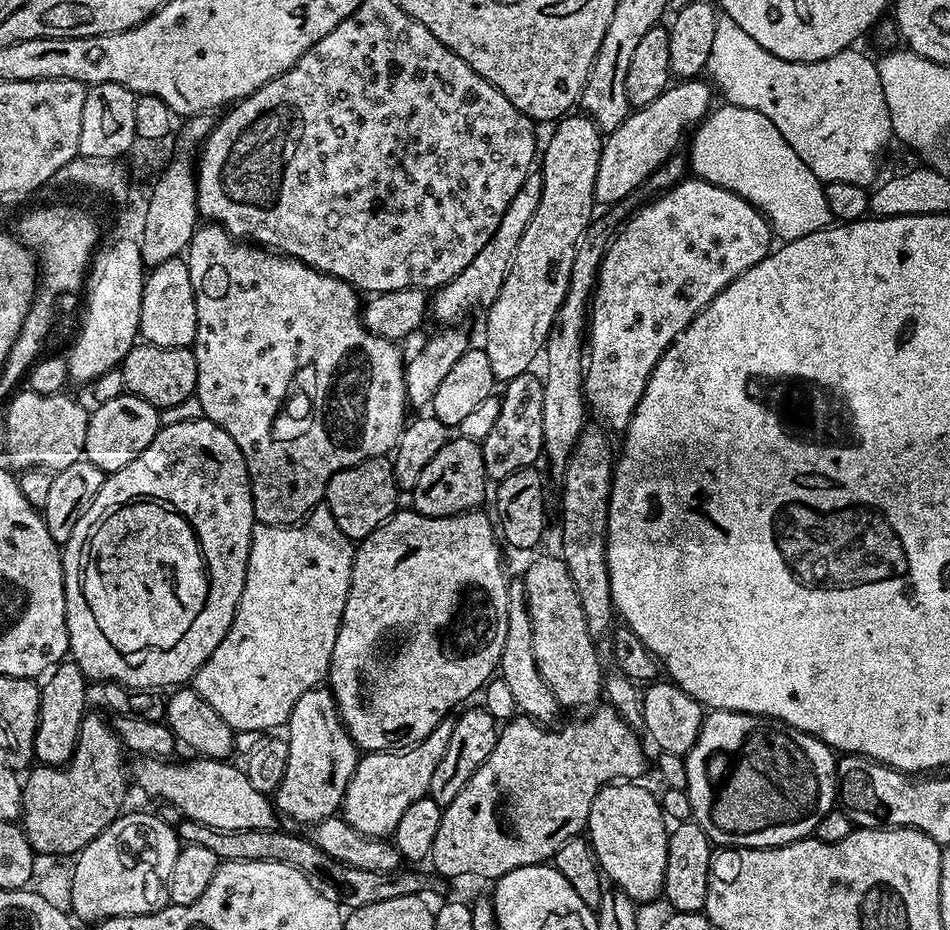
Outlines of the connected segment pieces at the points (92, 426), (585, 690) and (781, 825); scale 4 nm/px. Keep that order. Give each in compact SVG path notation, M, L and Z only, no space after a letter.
M131 394L112 396L105 404L91 409L86 426L86 446L83 459L88 460L98 470L111 474L130 466L161 430L160 414L150 402Z
M559 555L540 556L522 573L522 579L530 622L534 626L534 658L542 678L546 678L546 686L554 690L554 698L565 709L591 709L597 703L595 700L601 699L604 674L567 567Z
M712 710L707 713L702 722L702 730L698 734L698 742L694 742L694 746L689 750L686 757L686 782L688 783L688 797L690 798L690 806L692 807L692 820L700 825L700 828L708 839L712 841L716 846L727 846L730 848L781 848L784 844L793 844L796 840L803 840L811 837L815 833L816 827L820 820L825 818L828 812L832 811L834 805L838 800L838 789L836 786L836 761L838 759L837 753L833 749L829 748L827 744L823 744L817 736L811 736L806 734L802 730L798 730L794 726L784 724L781 720L773 720L771 716L755 716L749 712L722 712L719 710Z

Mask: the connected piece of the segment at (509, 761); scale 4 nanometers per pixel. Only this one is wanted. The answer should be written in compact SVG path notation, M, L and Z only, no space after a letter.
M603 707L588 714L593 716L565 728L556 726L549 730L523 714L507 721L499 729L496 745L486 762L462 786L462 794L443 809L430 864L444 876L485 876L489 882L495 882L515 868L551 861L567 840L581 835L587 829L590 806L600 789L613 782L639 781L648 764L638 732L615 708Z

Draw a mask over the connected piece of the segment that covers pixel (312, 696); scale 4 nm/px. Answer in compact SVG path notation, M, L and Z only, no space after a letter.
M317 686L306 690L286 725L288 757L282 786L274 793L274 807L281 817L289 816L296 824L311 826L327 816L341 811L346 786L356 769L358 749L344 729L336 700L327 687Z

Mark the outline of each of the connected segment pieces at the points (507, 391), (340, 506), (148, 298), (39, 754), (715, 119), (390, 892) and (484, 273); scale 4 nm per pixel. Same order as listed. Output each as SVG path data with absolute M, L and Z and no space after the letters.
M529 370L518 374L518 378L503 385L500 396L498 419L490 434L480 444L484 459L484 474L489 481L499 482L514 474L514 470L533 467L541 459L544 451L542 438L542 394L544 381L535 371Z
M375 456L366 458L346 470L338 470L338 474L334 474L334 478L330 478L326 486L323 503L330 510L330 514L334 514L334 522L338 522L338 530L342 530L342 534L346 534L349 540L359 542L366 539L376 528L382 527L397 511L396 492L398 493L398 485L391 459L388 456Z
M175 256L147 273L142 294L140 336L163 348L187 348L196 338L196 299L187 259Z
M71 662L61 663L43 681L40 690L38 726L36 727L34 750L32 751L33 757L41 765L59 766L66 764L68 759L74 754L76 743L78 742L78 734L80 733L80 723L86 711L86 701L84 699L85 687L86 678L82 674L82 670L77 664Z
M724 102L713 107L708 115L695 125L691 133L692 146L686 151L690 172L695 179L705 180L714 186L722 186L750 202L758 209L772 227L772 235L777 241L787 242L806 238L806 234L814 234L818 230L829 227L833 223L830 206L826 206L824 184L812 173L810 166L794 154L790 142L778 134L778 126L770 122L770 118L758 114L758 110L746 110L742 106Z
M181 819L178 825L178 835L184 844L194 846L206 846L214 850L221 861L245 860L246 862L282 862L286 866L294 866L302 874L309 878L315 877L315 872L325 876L336 887L335 895L342 901L345 909L351 910L370 906L374 902L386 902L386 898L402 898L403 896L420 896L431 886L432 880L424 872L404 872L397 870L378 874L378 870L358 870L349 868L347 864L340 864L331 860L324 851L307 835L295 836L292 832L280 832L281 830L218 830L214 826L200 824L197 820Z
M539 171L529 172L528 177L518 186L518 194L510 201L510 206L506 206L506 214L502 214L502 222L498 222L498 230L490 234L490 242L474 254L474 262L462 270L443 288L439 289L431 297L430 312L434 317L444 320L440 322L460 322L464 315L471 308L483 309L492 304L494 298L498 298L498 290L502 290L502 282L512 265L514 250L518 250L518 241L522 239L522 234L526 234L526 226L530 226L530 218L534 218L534 210L538 210L538 202L542 199L543 175Z

